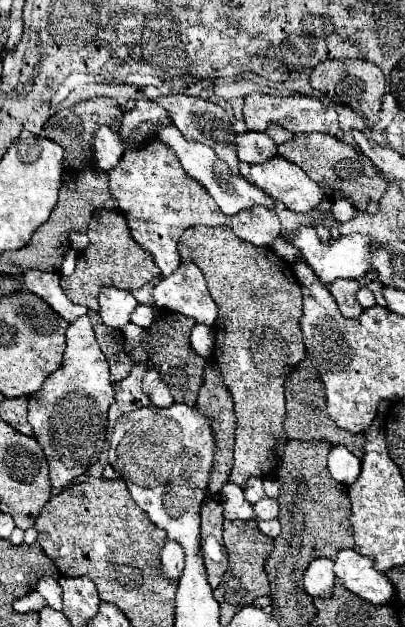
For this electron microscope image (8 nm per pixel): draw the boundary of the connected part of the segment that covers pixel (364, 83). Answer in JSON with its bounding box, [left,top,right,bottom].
[310,60,384,126]

